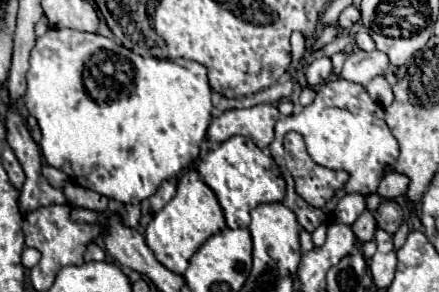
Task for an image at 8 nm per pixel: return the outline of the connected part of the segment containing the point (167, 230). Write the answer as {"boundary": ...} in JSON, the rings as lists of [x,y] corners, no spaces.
{"boundary":[[[189,169],[181,175],[177,183],[177,195],[149,221],[145,229],[145,239],[155,257],[173,273],[183,275],[191,255],[217,231],[225,229],[225,217],[217,197],[209,185],[201,179],[197,169]]]}

